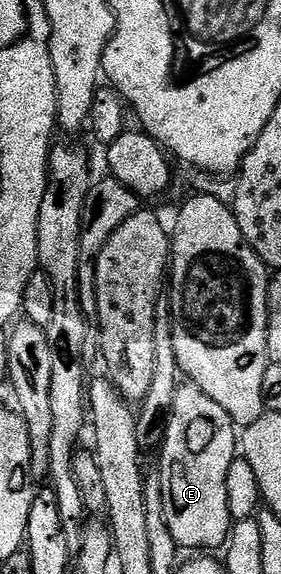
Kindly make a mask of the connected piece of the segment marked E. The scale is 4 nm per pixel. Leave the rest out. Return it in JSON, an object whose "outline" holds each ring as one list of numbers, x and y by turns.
{"outline":[[185,381,176,390,174,408,168,418,167,434,158,456,165,520,179,549,221,549,227,543,233,520,227,501,226,477,237,454,238,430,226,408,222,408,222,404,214,404,214,400,210,400,210,396,202,392,202,388]]}

